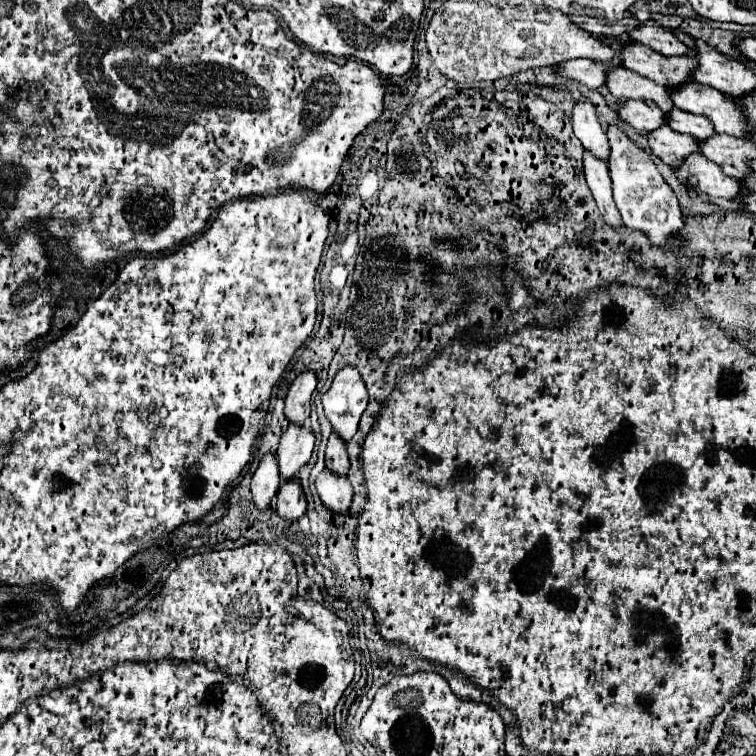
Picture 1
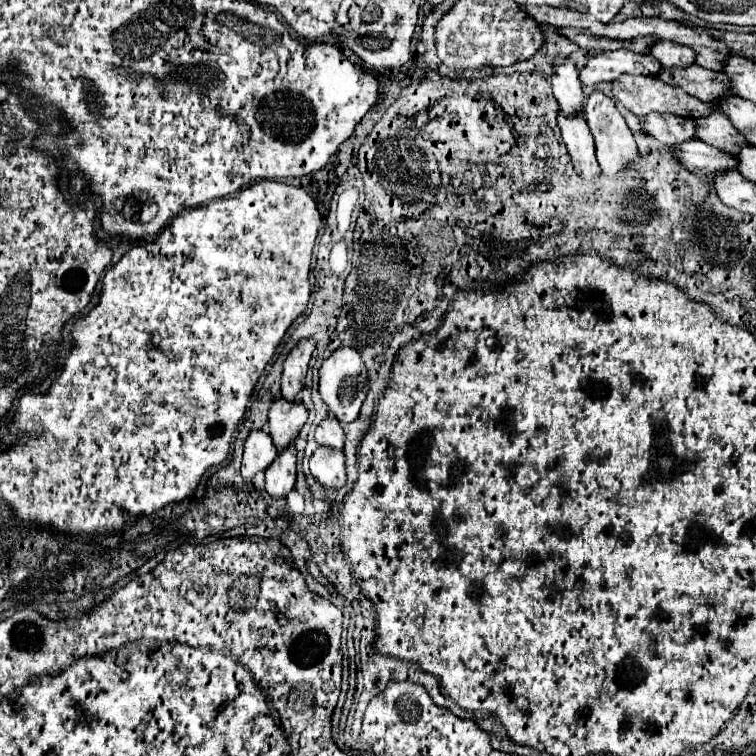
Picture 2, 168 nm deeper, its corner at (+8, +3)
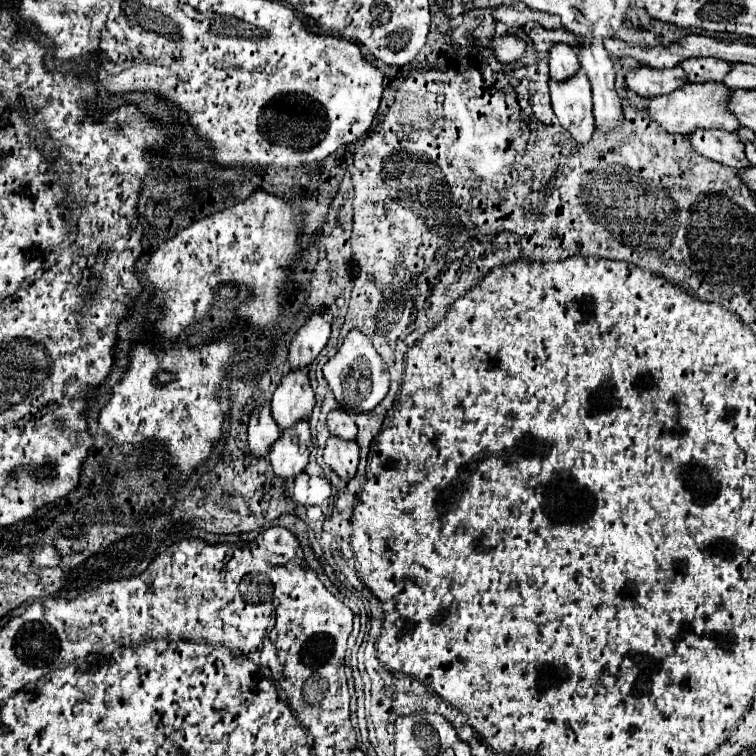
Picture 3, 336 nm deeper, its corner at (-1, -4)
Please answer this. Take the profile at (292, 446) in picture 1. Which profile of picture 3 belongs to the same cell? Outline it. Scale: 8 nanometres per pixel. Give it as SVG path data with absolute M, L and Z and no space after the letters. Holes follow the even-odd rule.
M288 372L278 384L272 398L272 416L280 430L294 426L300 420L310 420L316 406L314 390L310 388L308 374Z

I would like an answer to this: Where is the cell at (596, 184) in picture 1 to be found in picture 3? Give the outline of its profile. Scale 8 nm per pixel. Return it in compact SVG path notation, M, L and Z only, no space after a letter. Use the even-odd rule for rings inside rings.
M580 70L576 76L564 84L550 80L552 108L560 124L578 144L588 144L594 134L594 116L592 116L592 90L588 76Z

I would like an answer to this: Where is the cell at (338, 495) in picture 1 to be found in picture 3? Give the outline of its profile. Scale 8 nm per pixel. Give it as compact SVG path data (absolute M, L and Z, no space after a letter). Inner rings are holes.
M334 436L328 438L326 448L324 448L324 462L326 462L342 480L354 478L356 466L358 466L358 448L356 448L356 442L336 440Z

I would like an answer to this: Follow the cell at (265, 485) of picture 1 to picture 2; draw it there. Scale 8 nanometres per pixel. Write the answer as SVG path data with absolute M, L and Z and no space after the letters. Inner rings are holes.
M253 429L245 439L245 451L243 451L243 467L241 475L245 481L251 481L257 471L263 471L269 467L269 463L277 457L275 443L271 441L271 435L263 429Z

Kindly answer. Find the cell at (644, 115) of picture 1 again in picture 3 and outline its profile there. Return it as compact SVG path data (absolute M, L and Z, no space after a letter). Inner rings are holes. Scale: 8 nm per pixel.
M696 130L688 136L690 146L700 156L726 164L730 168L744 168L748 164L744 156L744 144L740 144L738 136L726 130Z

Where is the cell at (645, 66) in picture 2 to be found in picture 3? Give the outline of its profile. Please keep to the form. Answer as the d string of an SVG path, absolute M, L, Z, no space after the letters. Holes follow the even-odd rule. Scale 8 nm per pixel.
M636 66L626 72L624 82L626 82L628 90L632 90L640 96L656 96L656 94L668 94L668 92L680 88L680 84L686 82L686 76L680 66L666 68L666 70Z

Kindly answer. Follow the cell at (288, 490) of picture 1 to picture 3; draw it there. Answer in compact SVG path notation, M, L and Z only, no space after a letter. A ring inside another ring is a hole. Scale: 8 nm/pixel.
M308 422L294 424L292 428L284 430L280 440L272 446L272 452L268 454L274 474L288 480L296 478L304 472L310 456L310 428Z

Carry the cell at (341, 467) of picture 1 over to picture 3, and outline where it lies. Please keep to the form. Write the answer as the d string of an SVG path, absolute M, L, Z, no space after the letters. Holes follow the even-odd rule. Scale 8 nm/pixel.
M340 410L330 412L328 420L326 420L326 428L330 430L332 436L336 436L340 440L354 440L356 438L356 424L346 412L340 412Z

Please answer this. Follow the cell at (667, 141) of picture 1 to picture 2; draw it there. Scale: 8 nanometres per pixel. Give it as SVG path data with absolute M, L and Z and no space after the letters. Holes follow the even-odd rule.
M689 139L683 145L677 145L679 161L697 175L719 173L719 169L735 169L735 157L699 141Z

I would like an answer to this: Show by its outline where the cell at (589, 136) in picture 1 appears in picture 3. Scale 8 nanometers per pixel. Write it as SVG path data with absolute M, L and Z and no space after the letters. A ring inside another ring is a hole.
M556 44L550 50L548 60L550 60L550 76L556 82L566 82L580 70L580 62L568 44Z

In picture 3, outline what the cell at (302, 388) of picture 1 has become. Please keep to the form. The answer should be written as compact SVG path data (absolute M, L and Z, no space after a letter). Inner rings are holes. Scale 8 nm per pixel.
M318 312L292 338L290 356L288 356L290 368L308 370L308 366L326 348L328 338L330 338L330 324L322 318L322 312Z

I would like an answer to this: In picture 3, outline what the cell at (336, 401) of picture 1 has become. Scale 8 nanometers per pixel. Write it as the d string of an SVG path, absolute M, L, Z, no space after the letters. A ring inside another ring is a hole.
M352 330L346 336L344 344L338 348L338 352L324 364L324 378L330 390L334 392L334 398L338 400L340 408L352 418L356 418L362 412L374 410L382 402L390 386L388 368L384 360L374 350L374 346L368 342L368 338L358 330Z

